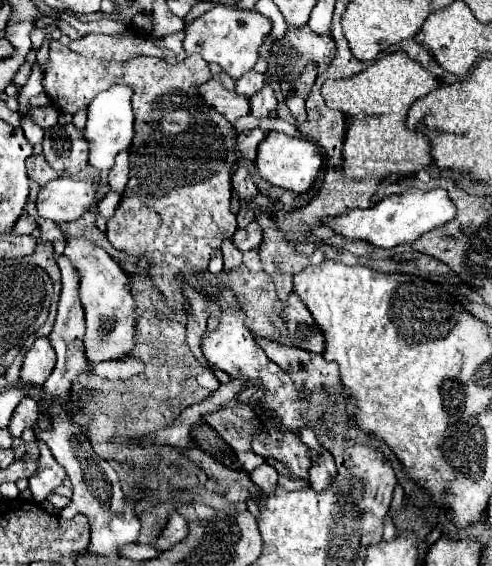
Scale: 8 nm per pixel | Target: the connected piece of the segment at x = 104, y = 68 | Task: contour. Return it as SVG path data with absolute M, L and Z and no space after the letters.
M52 41L50 63L44 71L42 81L44 93L50 97L52 105L70 115L88 109L92 99L106 87L126 83L134 91L134 139L130 145L130 179L114 217L108 221L108 241L126 255L146 257L154 287L162 293L164 301L172 309L180 309L184 313L190 305L182 289L182 277L204 273L210 259L216 255L216 249L220 249L222 241L232 239L236 231L236 217L230 211L230 177L238 159L238 153L234 151L238 135L220 113L216 113L196 95L196 87L210 79L212 73L208 69L208 63L200 55L188 55L176 65L170 65L156 57L136 57L126 63L114 63L102 59L86 59L60 45L58 41Z

